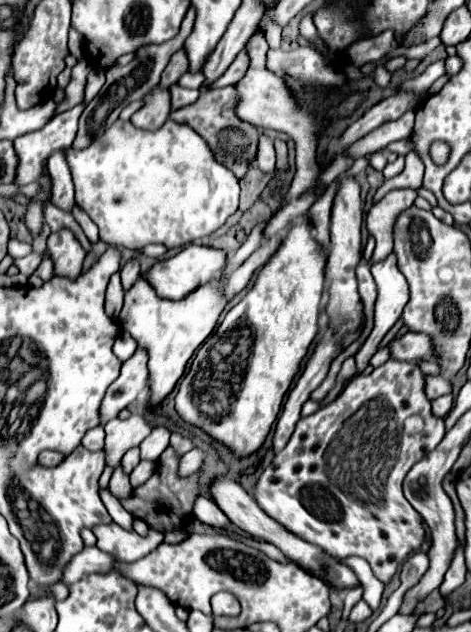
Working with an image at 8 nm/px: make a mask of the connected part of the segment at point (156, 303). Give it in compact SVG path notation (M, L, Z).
M216 276L212 282L200 286L192 294L181 300L162 300L150 284L140 278L132 290L124 296L124 308L118 316L122 328L132 334L132 338L138 342L138 348L148 352L148 386L150 386L150 400L146 404L146 410L152 412L176 386L176 382L182 378L188 360L196 352L196 348L210 336L214 330L220 314L228 306L228 298L224 298L226 280L222 276Z

